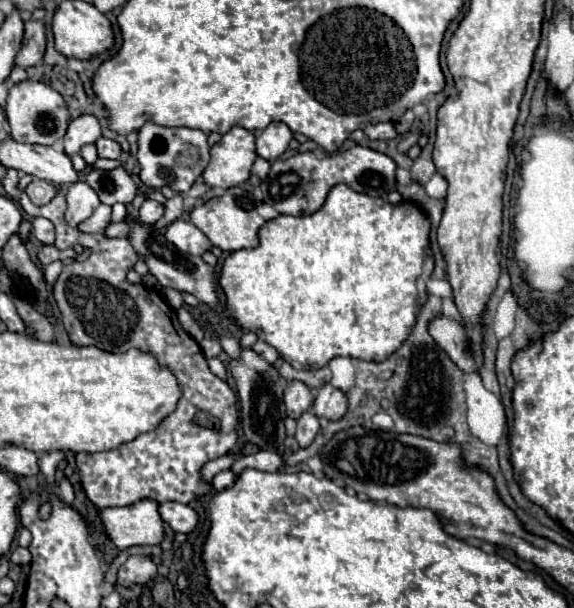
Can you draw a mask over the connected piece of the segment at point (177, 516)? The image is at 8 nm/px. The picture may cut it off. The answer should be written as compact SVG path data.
M175 501L159 503L159 515L165 523L169 523L173 531L179 533L189 533L197 525L197 513L183 503L175 503Z

